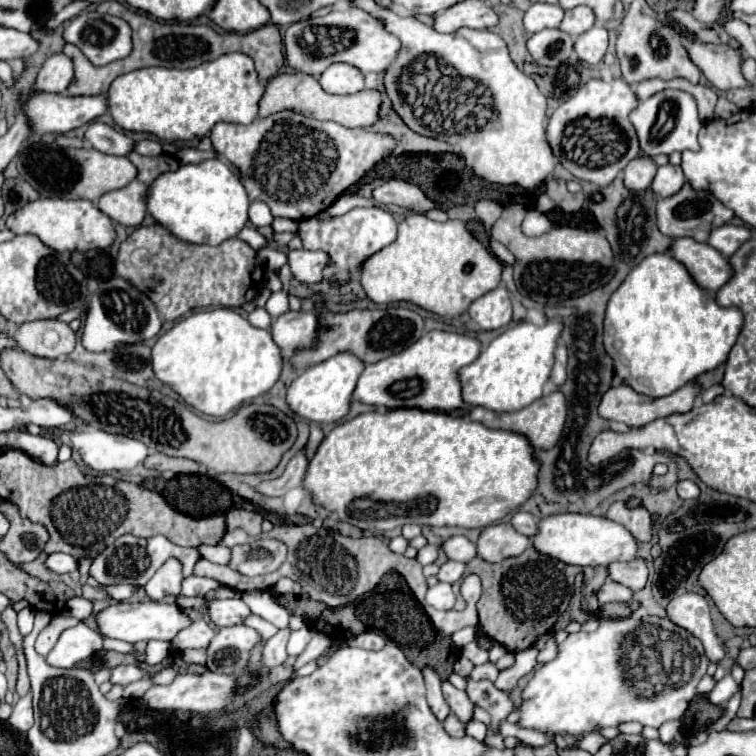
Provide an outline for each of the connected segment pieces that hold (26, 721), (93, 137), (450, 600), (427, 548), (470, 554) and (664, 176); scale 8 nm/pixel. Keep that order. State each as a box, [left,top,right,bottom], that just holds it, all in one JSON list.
[[8,691,34,733],[84,123,134,155],[426,583,456,609],[416,545,438,565],[442,535,476,563],[652,165,686,197]]

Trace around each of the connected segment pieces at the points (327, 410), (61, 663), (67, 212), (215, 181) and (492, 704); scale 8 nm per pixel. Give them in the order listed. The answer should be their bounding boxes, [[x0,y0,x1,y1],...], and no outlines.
[[286,353,364,423],[46,623,102,667],[6,199,116,251],[146,157,250,245],[466,677,516,725]]

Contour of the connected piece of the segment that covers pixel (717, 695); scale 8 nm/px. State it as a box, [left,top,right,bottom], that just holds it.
[706,675,738,705]

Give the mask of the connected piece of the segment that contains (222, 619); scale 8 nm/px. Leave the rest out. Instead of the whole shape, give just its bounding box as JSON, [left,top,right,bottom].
[208,599,250,627]

